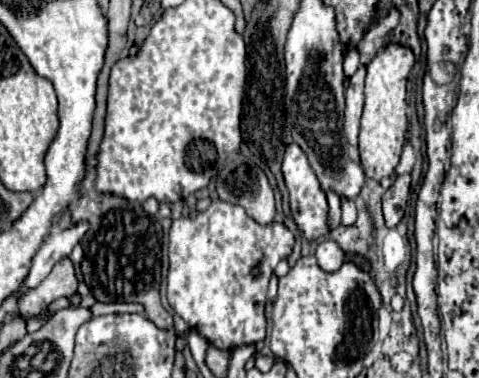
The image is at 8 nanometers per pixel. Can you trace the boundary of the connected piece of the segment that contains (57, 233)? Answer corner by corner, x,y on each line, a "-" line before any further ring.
57,217
53,226
51,226
49,234
45,237
45,244
41,246
41,250
33,258
31,272
25,278
21,290
27,290
27,288
37,286
51,272
51,268
61,258
69,256
71,250
73,250
73,246
79,244
79,240
87,232
87,228
89,228
89,224
87,222
81,222
81,224
72,225
67,230
61,230
59,227
59,217

